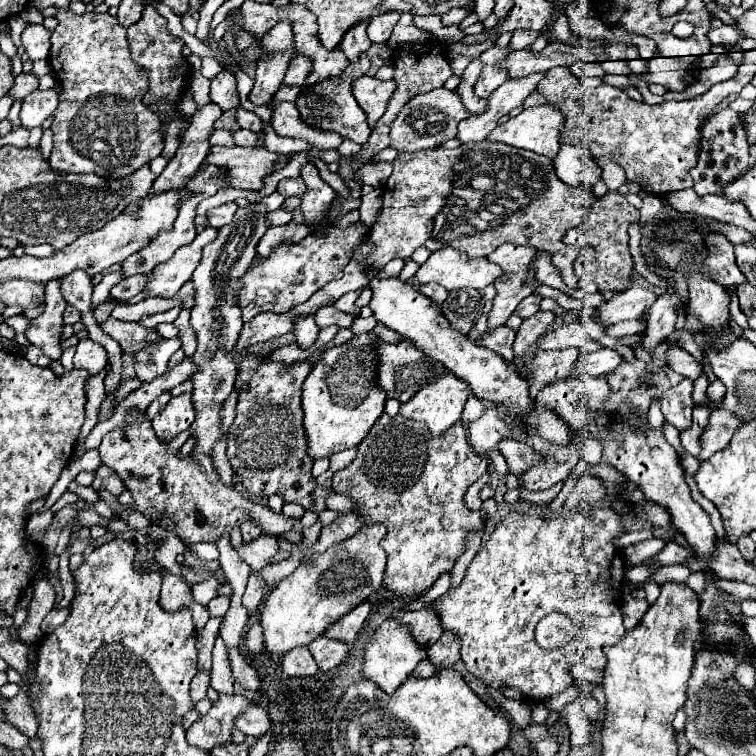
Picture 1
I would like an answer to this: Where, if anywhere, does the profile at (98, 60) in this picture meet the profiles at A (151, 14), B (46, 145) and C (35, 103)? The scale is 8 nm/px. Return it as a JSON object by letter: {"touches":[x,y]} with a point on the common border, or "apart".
{"A":{"touches":[139,66]},"B":{"touches":[53,143]},"C":{"touches":[57,103]}}

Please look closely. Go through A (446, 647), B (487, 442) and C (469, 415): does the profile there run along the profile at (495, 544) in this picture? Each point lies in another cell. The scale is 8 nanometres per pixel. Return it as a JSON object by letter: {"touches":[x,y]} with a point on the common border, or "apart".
{"A":{"touches":[460,637]},"B":"apart","C":"apart"}

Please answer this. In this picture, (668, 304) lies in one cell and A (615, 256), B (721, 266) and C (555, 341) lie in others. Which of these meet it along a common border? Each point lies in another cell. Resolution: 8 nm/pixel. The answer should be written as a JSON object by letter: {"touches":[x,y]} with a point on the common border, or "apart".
{"A":"apart","B":"apart","C":"apart"}

